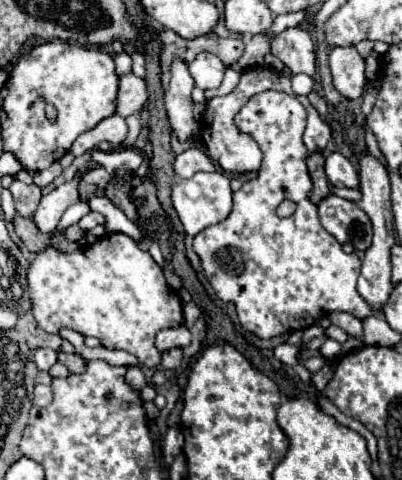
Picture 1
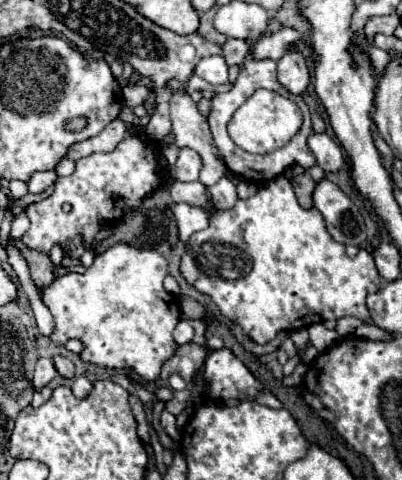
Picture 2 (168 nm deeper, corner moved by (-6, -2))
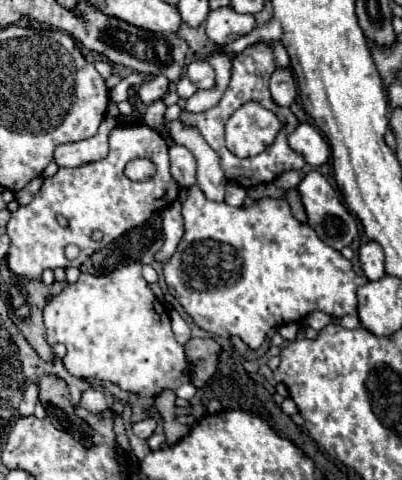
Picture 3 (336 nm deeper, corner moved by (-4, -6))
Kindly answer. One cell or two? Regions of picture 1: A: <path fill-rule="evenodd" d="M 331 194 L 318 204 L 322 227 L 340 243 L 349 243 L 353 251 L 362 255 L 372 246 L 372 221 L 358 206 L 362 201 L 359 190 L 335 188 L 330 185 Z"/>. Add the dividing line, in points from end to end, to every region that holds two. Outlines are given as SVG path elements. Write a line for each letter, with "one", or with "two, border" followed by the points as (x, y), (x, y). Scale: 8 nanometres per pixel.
A: two, border (331, 193), (333, 192), (357, 203)

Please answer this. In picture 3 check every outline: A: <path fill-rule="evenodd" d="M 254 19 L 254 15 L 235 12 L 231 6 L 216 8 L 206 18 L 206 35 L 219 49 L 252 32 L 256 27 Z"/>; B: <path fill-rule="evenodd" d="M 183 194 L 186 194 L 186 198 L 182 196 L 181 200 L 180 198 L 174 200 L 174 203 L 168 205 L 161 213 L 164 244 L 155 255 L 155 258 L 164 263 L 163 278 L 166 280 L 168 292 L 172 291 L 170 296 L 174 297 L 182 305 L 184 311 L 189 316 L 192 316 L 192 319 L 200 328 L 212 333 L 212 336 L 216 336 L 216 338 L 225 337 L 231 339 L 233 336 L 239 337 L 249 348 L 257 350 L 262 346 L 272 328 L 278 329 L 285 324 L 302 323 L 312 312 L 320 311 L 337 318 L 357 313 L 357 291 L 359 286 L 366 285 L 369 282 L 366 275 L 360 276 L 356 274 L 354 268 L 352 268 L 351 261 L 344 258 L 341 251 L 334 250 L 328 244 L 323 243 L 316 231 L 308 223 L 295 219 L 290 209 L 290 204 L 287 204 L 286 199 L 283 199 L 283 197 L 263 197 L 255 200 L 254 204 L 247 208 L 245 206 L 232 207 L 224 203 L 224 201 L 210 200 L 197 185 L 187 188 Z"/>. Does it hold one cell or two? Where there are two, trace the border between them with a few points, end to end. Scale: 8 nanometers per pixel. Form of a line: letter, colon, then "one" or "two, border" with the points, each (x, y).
A: one
B: two, border (181, 200), (180, 210), (184, 230), (181, 240), (165, 263)

